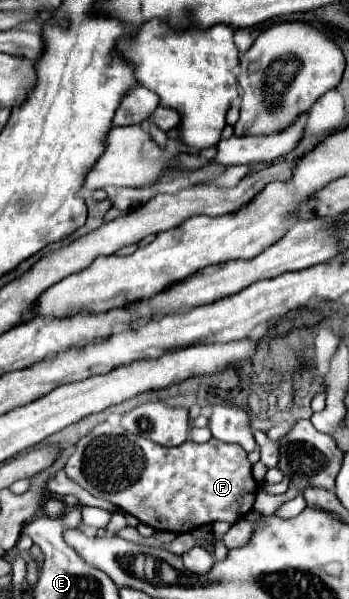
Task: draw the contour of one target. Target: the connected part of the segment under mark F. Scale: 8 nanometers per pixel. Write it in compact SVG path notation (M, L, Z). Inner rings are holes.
M110 423L96 425L86 437L82 437L74 445L74 453L70 455L64 471L70 479L74 479L80 487L90 491L94 497L116 503L126 513L138 517L142 523L150 525L156 531L172 533L188 533L202 525L212 525L216 521L226 521L232 525L252 509L258 491L258 483L252 477L252 465L246 457L246 451L240 445L210 439L206 443L186 441L178 447L160 447L154 441L126 433L122 427L110 427Z

